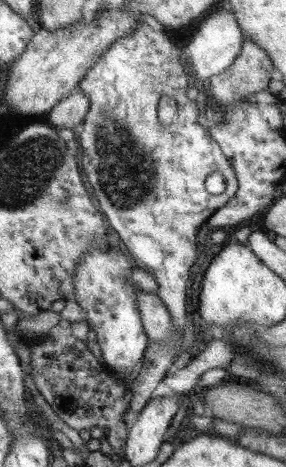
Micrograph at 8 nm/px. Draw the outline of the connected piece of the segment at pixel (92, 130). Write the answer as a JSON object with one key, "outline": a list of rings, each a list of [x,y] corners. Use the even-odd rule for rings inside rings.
{"outline":[[[146,22],[140,24],[134,34],[118,38],[110,44],[80,82],[80,88],[88,95],[88,110],[77,130],[76,140],[80,148],[79,163],[86,172],[91,188],[94,188],[102,213],[118,233],[127,252],[130,252],[134,266],[146,269],[155,277],[158,284],[156,295],[168,307],[177,332],[185,332],[188,270],[194,266],[196,248],[200,247],[196,246],[196,232],[208,218],[213,217],[215,211],[237,195],[240,184],[233,165],[228,164],[229,157],[222,154],[223,150],[220,150],[212,134],[196,122],[198,106],[186,98],[188,72],[178,60],[174,48],[176,46],[166,34],[152,30]],[[161,96],[170,96],[177,102],[178,120],[175,118],[170,126],[162,126],[158,121]],[[216,171],[224,175],[227,183],[226,191],[219,196],[213,196],[205,188],[208,176]]]}

